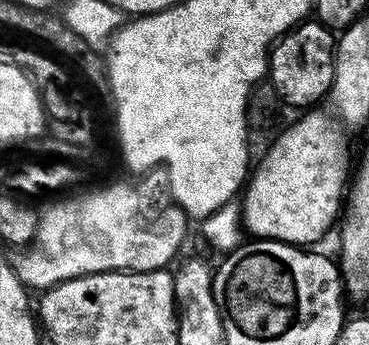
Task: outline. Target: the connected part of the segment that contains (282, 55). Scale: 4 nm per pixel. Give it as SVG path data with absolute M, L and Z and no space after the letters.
M315 18L305 19L285 32L268 54L267 79L276 87L276 93L285 105L296 110L308 110L319 105L332 89L336 73L336 42L338 36Z

